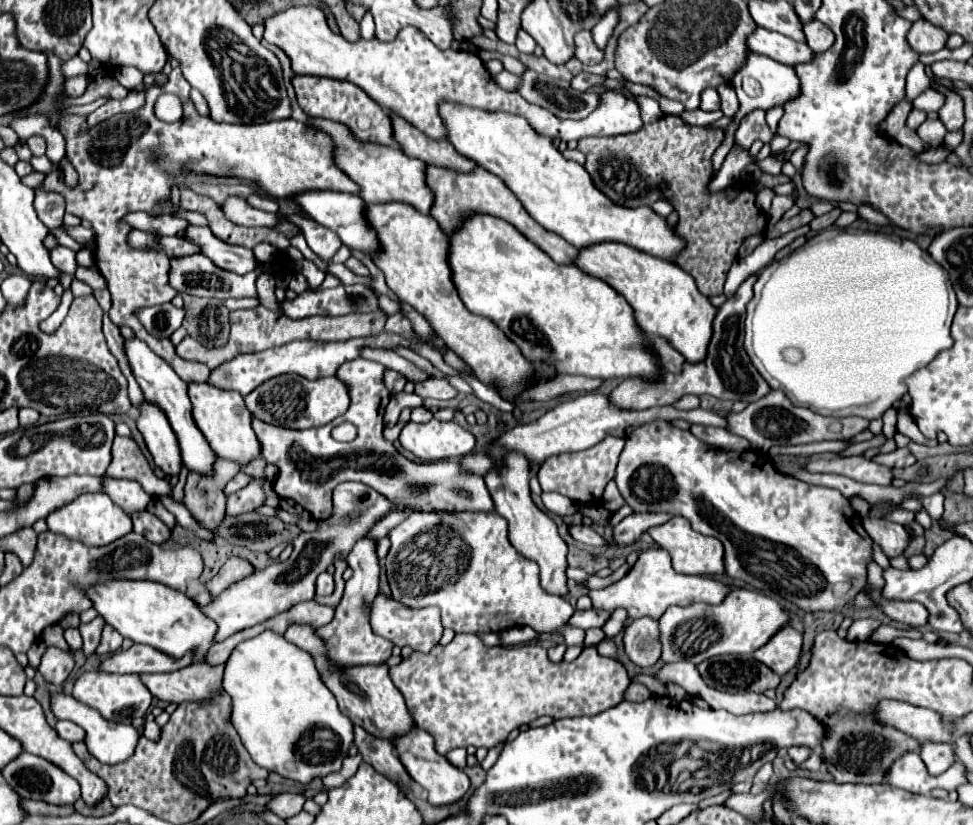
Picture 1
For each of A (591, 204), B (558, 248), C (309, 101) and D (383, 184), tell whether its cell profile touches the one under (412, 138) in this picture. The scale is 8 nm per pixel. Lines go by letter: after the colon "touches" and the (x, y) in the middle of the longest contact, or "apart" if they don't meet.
A: touches (459, 152)
B: touches (451, 168)
C: touches (392, 128)
D: touches (409, 155)

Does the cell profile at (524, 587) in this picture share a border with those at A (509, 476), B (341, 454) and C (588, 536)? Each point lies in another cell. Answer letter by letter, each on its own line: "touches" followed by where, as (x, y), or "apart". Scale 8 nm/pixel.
A: touches (525, 556)
B: touches (451, 511)
C: apart

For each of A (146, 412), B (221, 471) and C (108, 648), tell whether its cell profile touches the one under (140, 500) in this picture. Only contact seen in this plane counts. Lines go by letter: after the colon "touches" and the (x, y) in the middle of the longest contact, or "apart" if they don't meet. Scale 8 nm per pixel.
A: apart
B: apart
C: apart

